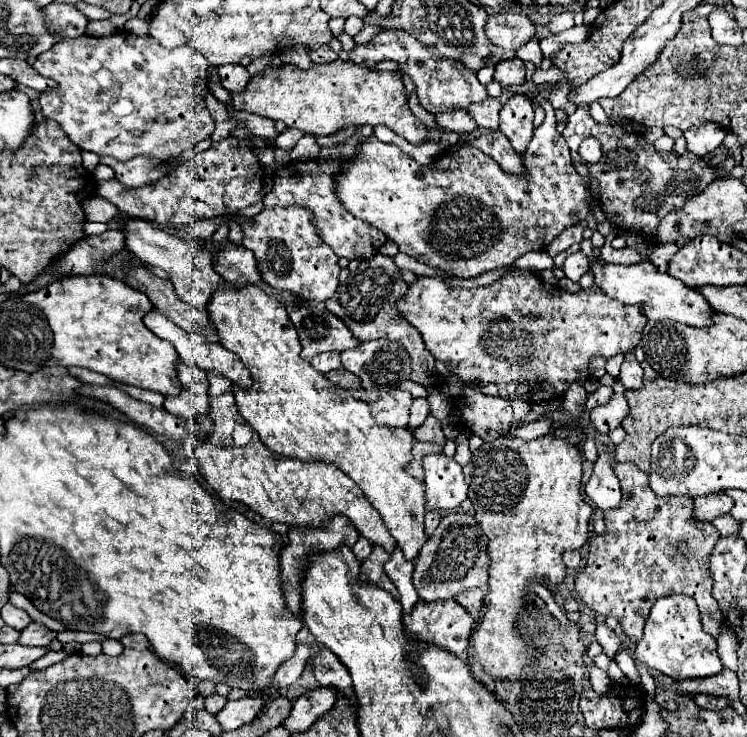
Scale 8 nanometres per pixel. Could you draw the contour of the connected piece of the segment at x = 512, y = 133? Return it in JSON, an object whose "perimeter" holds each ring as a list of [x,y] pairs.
{"perimeter":[[[513,95],[501,109],[499,131],[507,135],[513,149],[523,153],[533,137],[533,105],[525,95]]]}

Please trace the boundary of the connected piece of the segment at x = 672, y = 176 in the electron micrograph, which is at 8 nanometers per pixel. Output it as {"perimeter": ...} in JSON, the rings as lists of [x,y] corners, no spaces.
{"perimeter":[[[579,105],[577,111],[569,115],[567,125],[563,129],[563,137],[571,149],[573,159],[579,159],[577,147],[585,137],[591,135],[601,141],[603,149],[603,157],[599,163],[587,163],[589,173],[601,181],[601,209],[605,211],[611,223],[627,231],[641,231],[643,235],[653,233],[657,223],[671,209],[681,209],[691,197],[705,191],[705,187],[715,179],[731,177],[725,169],[721,169],[719,165],[711,167],[709,161],[695,153],[659,153],[653,143],[641,133],[627,133],[623,127],[615,125],[599,125],[597,121],[593,121],[591,109],[587,105]]]}

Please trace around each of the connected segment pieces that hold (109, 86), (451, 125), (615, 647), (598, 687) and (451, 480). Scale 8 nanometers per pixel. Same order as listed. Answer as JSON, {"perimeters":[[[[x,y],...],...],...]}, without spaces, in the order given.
{"perimeters":[[[[127,31],[107,37],[83,35],[73,41],[59,41],[33,63],[39,75],[57,81],[55,89],[39,93],[39,105],[43,117],[57,121],[69,141],[81,151],[109,155],[119,161],[147,155],[153,163],[165,163],[179,157],[183,151],[189,151],[199,141],[213,135],[215,121],[205,107],[207,67],[209,61],[189,45],[165,49],[149,35],[139,37]]],[[[449,111],[449,113],[439,113],[437,115],[437,123],[443,129],[455,131],[455,133],[469,133],[473,129],[477,129],[475,121],[467,115],[467,111]]],[[[595,623],[595,625],[597,625],[595,627],[595,639],[603,647],[603,651],[613,659],[613,655],[621,649],[621,639],[605,623]]],[[[593,661],[589,663],[589,681],[591,681],[593,691],[597,691],[597,693],[601,693],[601,695],[605,695],[605,693],[613,687],[609,675],[607,675],[605,671],[601,671],[599,667],[595,667]]],[[[425,455],[425,499],[427,509],[453,511],[467,499],[467,483],[461,465],[447,455]]]]}

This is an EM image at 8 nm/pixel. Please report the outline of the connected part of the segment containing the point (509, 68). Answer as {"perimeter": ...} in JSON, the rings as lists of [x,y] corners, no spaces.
{"perimeter":[[[519,57],[501,61],[501,65],[497,65],[497,69],[495,69],[495,79],[503,87],[523,83],[525,81],[525,65],[523,65],[523,61]]]}

